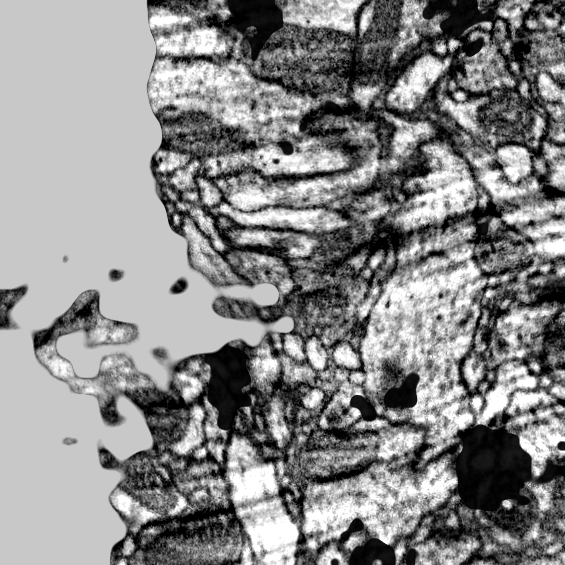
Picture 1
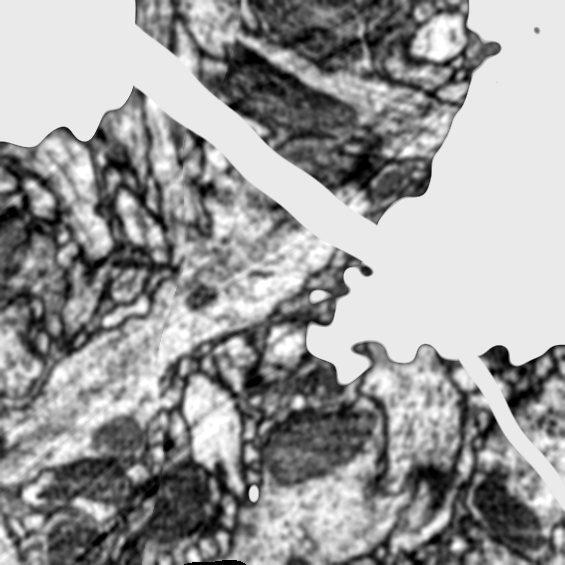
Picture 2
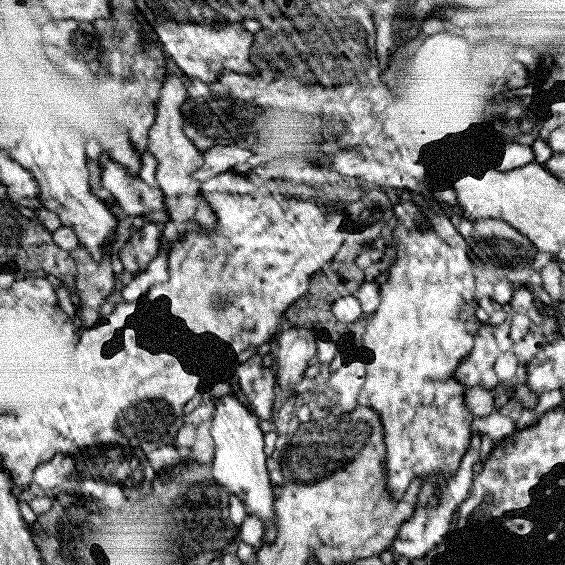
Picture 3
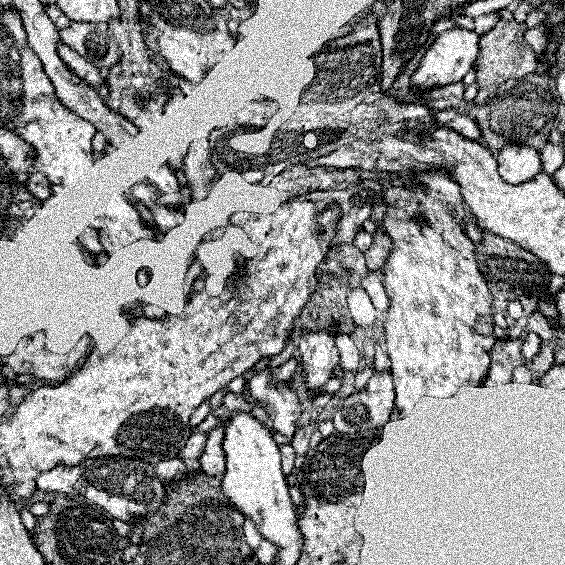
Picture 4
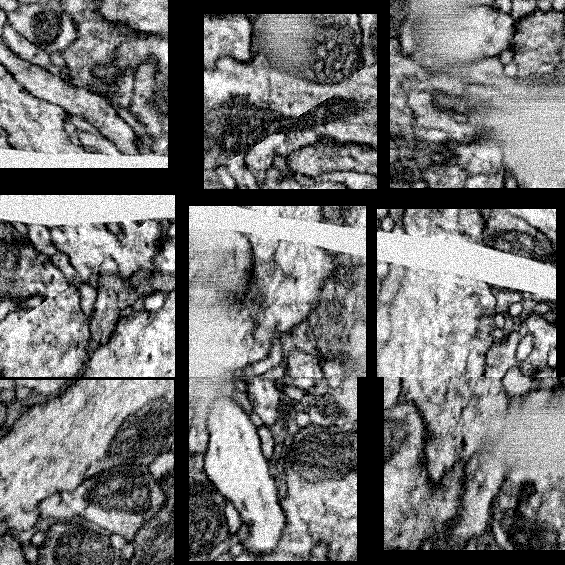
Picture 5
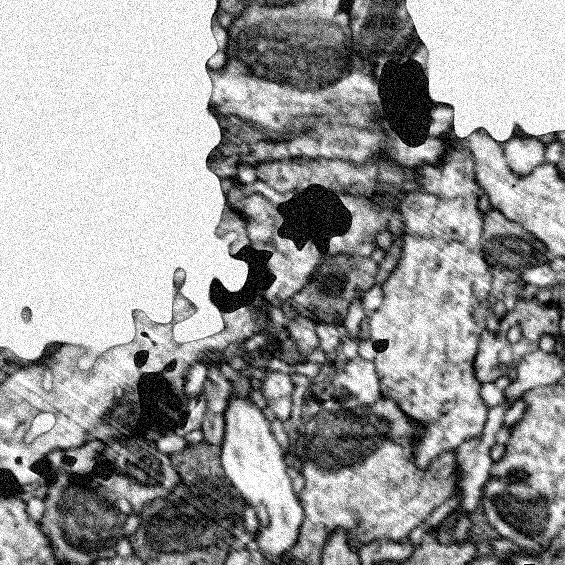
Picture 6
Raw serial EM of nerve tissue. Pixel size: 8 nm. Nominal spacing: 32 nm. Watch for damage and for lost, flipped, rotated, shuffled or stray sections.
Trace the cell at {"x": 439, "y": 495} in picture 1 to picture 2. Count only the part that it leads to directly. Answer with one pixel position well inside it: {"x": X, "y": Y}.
{"x": 314, "y": 507}

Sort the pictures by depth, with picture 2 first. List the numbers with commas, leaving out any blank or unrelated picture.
2, 3, 4, 5, 6, 1

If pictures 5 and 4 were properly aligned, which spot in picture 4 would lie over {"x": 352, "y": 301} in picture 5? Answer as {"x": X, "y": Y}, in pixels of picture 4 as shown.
{"x": 343, "y": 274}

